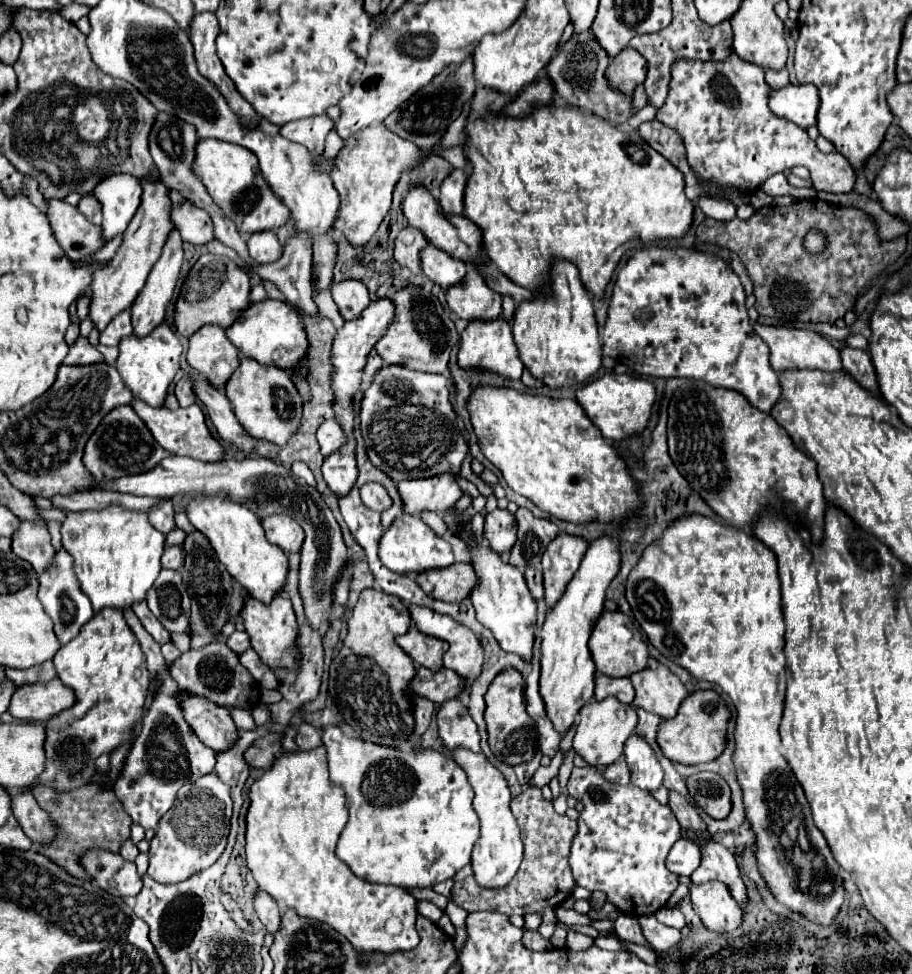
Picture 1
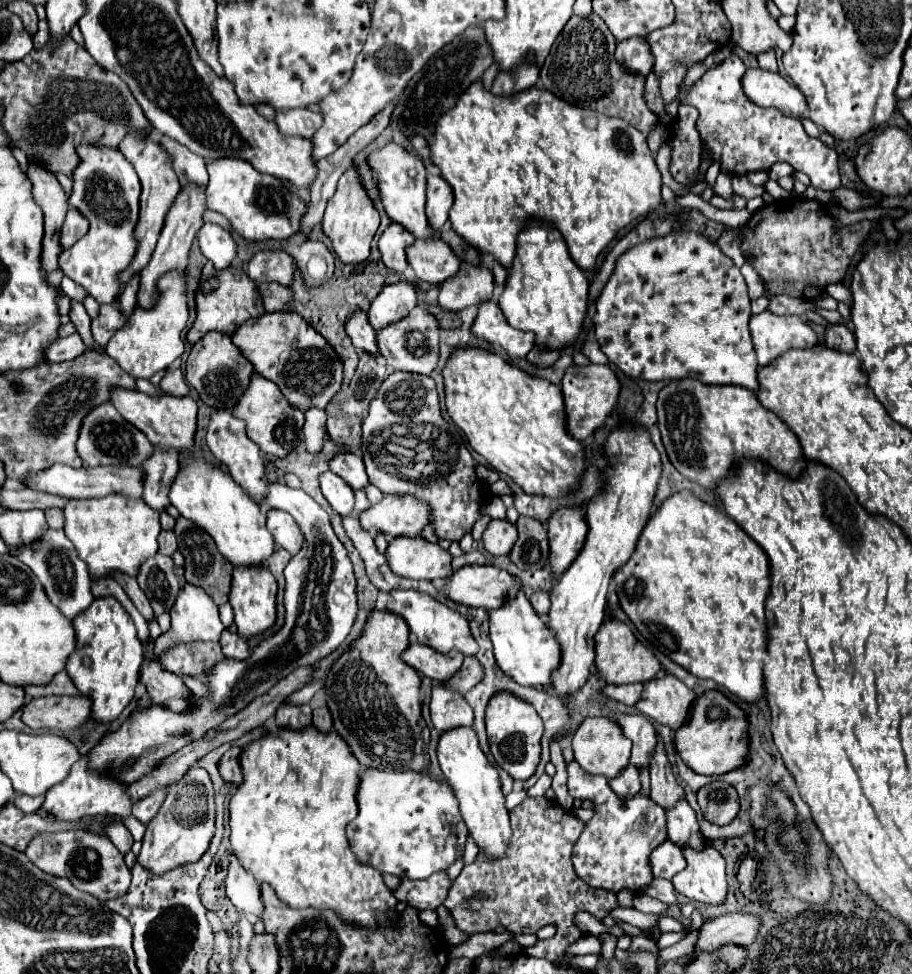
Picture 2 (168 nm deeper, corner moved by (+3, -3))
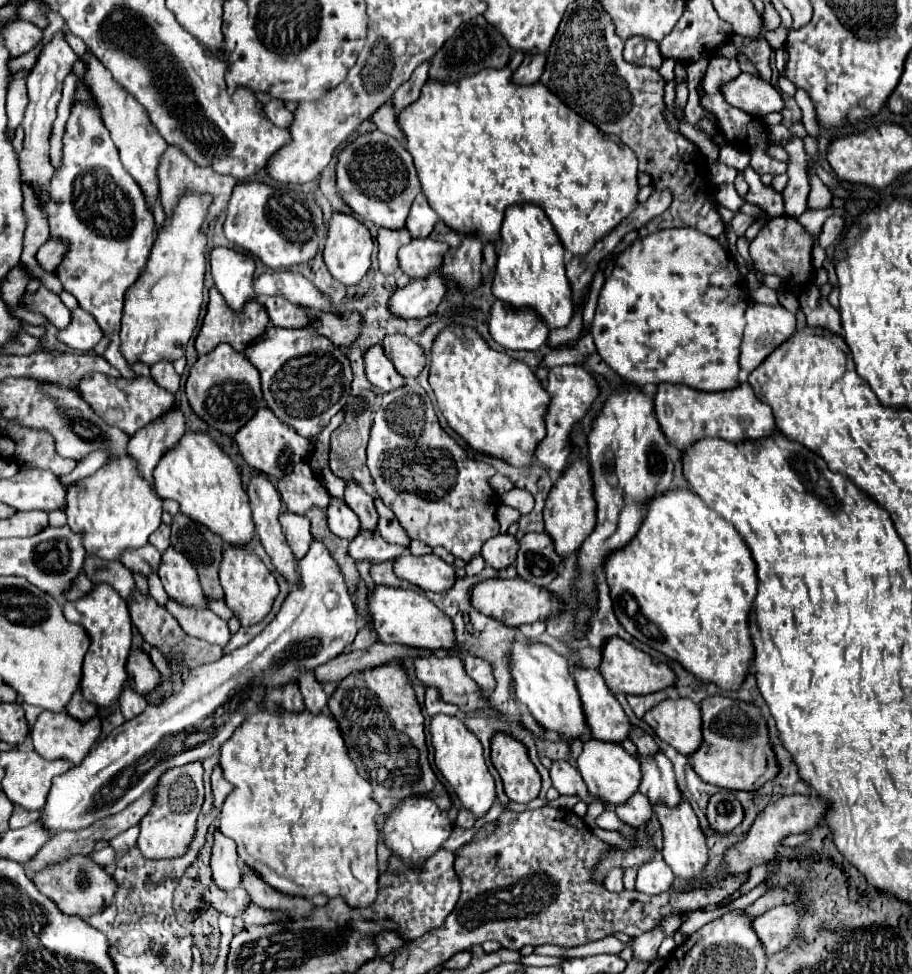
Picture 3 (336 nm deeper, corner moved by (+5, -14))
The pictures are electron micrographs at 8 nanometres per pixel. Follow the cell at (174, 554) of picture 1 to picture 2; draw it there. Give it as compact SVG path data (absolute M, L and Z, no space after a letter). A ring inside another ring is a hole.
M162 530L160 536L158 536L158 552L166 554L166 556L172 556L178 548L178 542L176 542L176 536L172 530Z

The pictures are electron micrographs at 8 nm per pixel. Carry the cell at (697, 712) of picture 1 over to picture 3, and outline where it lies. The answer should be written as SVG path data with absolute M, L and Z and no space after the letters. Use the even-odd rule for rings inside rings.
M714 695L706 697L700 703L700 709L702 727L706 729L706 743L688 755L688 761L702 781L724 789L756 791L778 773L776 759L768 743L768 727L756 705Z

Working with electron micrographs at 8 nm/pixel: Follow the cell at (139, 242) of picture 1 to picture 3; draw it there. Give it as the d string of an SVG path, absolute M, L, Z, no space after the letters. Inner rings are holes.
M90 57L86 61L86 67L88 69L86 69L84 81L90 87L90 91L96 95L96 103L98 103L98 107L102 111L102 121L108 127L108 131L112 135L112 141L120 151L120 161L126 167L126 171L130 171L134 181L142 187L148 209L152 211L154 203L158 199L158 193L160 193L160 183L156 183L156 167L158 167L160 155L164 155L164 151L168 149L168 143L156 131L156 127L148 121L144 107L122 85L118 85L112 79L110 71L98 59Z

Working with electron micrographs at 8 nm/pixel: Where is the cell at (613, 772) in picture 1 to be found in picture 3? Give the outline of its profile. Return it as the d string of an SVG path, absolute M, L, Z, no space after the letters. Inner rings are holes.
M642 793L632 795L632 799L628 799L628 803L622 803L620 807L614 807L614 811L616 811L620 821L624 821L626 825L630 825L634 829L644 827L646 821L650 819L650 815L652 815L650 801Z

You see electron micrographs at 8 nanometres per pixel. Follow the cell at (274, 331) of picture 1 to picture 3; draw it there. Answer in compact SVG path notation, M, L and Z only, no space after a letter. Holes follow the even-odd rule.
M270 325L256 343L248 343L244 355L260 371L266 405L302 437L318 435L350 399L350 361L330 339L310 329Z

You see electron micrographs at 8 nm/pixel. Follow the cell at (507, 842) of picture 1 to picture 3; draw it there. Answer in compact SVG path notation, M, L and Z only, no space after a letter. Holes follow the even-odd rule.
M448 715L432 717L430 735L434 747L434 763L442 777L454 789L454 795L460 799L460 811L470 811L480 821L496 801L496 785L484 763L480 741L466 729L460 717Z

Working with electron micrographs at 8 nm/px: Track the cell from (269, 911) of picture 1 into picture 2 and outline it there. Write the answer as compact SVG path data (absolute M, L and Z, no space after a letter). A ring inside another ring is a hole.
M230 852L228 874L226 874L226 896L232 904L242 912L252 912L256 916L262 914L262 900L260 900L260 886L250 876L250 872L242 866L238 856Z

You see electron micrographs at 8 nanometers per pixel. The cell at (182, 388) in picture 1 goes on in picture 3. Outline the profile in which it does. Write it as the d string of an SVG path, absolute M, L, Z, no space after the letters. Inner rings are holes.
M164 361L164 363L154 365L150 373L152 373L152 379L160 387L168 389L170 393L178 393L178 389L180 389L180 375L174 371L174 367L172 367L170 361Z

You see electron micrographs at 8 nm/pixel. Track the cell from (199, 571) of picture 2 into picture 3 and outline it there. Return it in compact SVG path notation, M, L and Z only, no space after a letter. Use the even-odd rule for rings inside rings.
M186 515L172 517L172 547L178 549L196 567L202 591L208 599L222 599L218 569L222 563L222 541L204 525Z

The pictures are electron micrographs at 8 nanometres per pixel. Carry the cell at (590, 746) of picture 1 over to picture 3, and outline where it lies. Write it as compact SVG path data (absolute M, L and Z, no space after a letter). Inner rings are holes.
M588 739L588 741L584 741L584 749L578 755L576 763L578 763L578 771L580 771L588 791L592 795L602 797L610 805L626 803L626 799L638 791L638 783L642 777L640 763L636 759L632 759L630 753L626 753L626 749L622 745L604 743L598 739Z

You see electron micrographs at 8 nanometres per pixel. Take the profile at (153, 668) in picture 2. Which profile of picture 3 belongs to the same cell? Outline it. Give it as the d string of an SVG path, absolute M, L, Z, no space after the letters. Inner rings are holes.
M132 651L126 663L128 671L128 685L144 695L144 691L152 691L156 683L160 683L160 671L152 665L150 657L144 651Z

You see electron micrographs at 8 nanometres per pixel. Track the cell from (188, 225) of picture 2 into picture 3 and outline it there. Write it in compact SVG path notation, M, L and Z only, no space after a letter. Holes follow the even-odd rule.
M168 147L168 151L164 153L162 161L160 161L160 169L158 169L158 179L160 179L160 201L164 207L166 217L172 215L172 207L176 207L176 199L180 199L180 195L184 195L184 191L196 191L196 193L204 193L204 195L212 195L212 207L208 209L208 219L204 221L204 231L208 231L210 223L222 213L222 209L226 207L232 187L236 185L234 177L226 177L226 175L218 175L212 169L202 169L196 163L192 163L178 147Z

